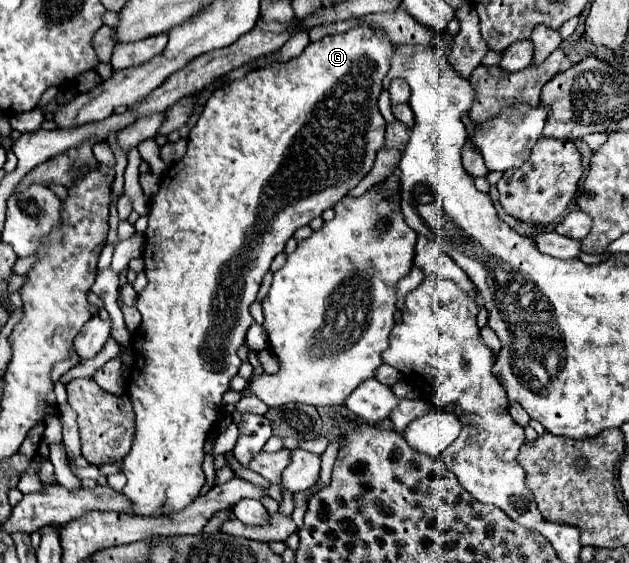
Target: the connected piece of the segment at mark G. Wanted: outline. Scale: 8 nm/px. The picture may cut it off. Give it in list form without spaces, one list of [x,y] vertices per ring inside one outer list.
[[[357,24],[357,28],[351,28],[343,34],[325,36],[319,42],[309,44],[301,56],[285,62],[285,64],[271,64],[267,68],[257,68],[247,72],[241,80],[231,82],[231,86],[223,92],[217,90],[205,104],[197,124],[189,132],[189,146],[185,156],[173,164],[167,174],[161,178],[159,192],[151,198],[149,204],[149,226],[145,232],[147,238],[147,254],[143,252],[145,260],[145,274],[147,274],[147,286],[137,296],[137,310],[143,316],[143,322],[139,330],[135,332],[133,340],[133,352],[135,352],[135,372],[131,372],[131,384],[133,388],[127,390],[133,410],[135,410],[135,440],[131,446],[131,452],[123,458],[123,474],[127,476],[127,484],[121,490],[131,502],[131,508],[127,514],[135,516],[169,516],[177,510],[183,510],[189,506],[195,496],[199,496],[201,486],[205,484],[205,474],[201,470],[205,452],[205,438],[211,432],[217,412],[221,408],[221,398],[229,390],[229,382],[233,376],[237,376],[241,360],[237,356],[237,348],[245,344],[247,328],[253,324],[253,316],[249,314],[249,306],[255,302],[259,284],[263,276],[269,270],[269,264],[273,258],[283,252],[285,242],[293,236],[293,232],[301,226],[307,226],[313,218],[321,216],[325,210],[333,208],[341,198],[347,196],[349,190],[353,190],[363,176],[371,170],[375,156],[385,140],[385,120],[377,108],[377,98],[383,90],[383,78],[387,76],[387,68],[391,66],[391,52],[393,44],[389,42],[387,34],[379,28],[369,28],[371,24]]]

